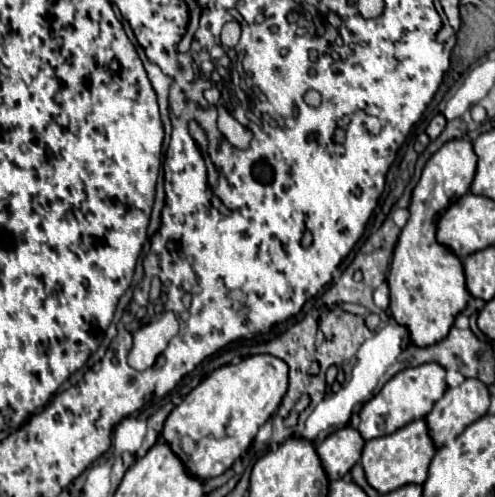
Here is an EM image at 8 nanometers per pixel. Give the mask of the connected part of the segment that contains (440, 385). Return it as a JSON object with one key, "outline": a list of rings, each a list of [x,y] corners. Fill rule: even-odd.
{"outline":[[[424,363],[420,367],[408,367],[404,371],[400,371],[398,375],[394,375],[382,389],[378,395],[374,395],[368,403],[364,403],[364,407],[360,409],[360,425],[358,425],[358,433],[362,435],[362,439],[376,439],[376,437],[384,437],[390,435],[394,431],[398,431],[400,427],[408,425],[414,419],[424,419],[430,409],[434,407],[434,403],[444,395],[446,391],[446,371],[436,365],[436,363]]]}

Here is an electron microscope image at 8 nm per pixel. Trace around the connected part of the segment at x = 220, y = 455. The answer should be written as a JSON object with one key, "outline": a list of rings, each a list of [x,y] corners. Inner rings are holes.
{"outline":[[[252,355],[238,365],[224,365],[192,389],[184,401],[168,415],[162,439],[184,463],[186,471],[204,481],[222,475],[250,447],[258,429],[278,409],[288,389],[288,369],[284,361],[270,355]]]}

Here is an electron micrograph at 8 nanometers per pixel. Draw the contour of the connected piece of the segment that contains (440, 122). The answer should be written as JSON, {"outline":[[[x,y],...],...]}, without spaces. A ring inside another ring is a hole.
{"outline":[[[438,113],[432,121],[430,121],[430,125],[428,125],[428,129],[426,129],[426,133],[428,133],[428,137],[430,139],[436,139],[440,133],[442,133],[442,129],[446,127],[446,119],[444,119],[444,115],[442,113]]]}

